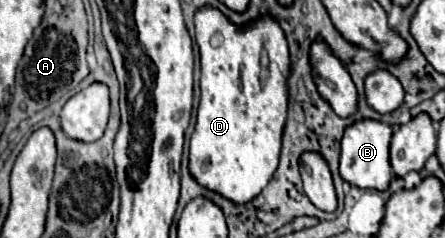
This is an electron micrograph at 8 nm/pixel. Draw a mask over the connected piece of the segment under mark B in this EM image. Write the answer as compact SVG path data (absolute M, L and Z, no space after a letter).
M364 119L354 123L346 129L342 139L342 155L340 155L340 177L356 187L362 189L376 189L386 191L392 179L392 167L388 161L388 149L390 149L390 137L392 127L384 125L380 121Z

